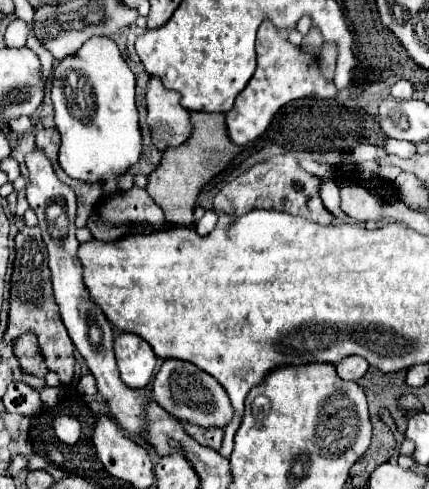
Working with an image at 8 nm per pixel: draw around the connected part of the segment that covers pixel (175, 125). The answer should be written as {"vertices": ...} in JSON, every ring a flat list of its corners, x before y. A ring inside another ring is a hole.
{"vertices":[[149,79,147,113,153,145,159,151,183,145,193,133,189,111,181,107,181,95,165,91,159,79]]}

